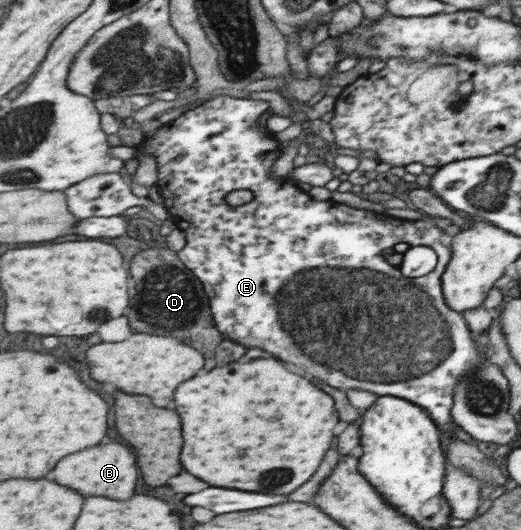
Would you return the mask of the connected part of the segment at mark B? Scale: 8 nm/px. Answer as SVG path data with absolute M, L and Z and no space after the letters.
M101 442L97 448L87 448L81 452L75 452L73 456L67 456L61 460L61 468L53 472L51 480L59 480L57 484L65 484L67 488L77 490L84 498L90 496L106 496L111 500L127 500L133 496L137 486L137 466L135 456L127 446L115 444L115 442Z

